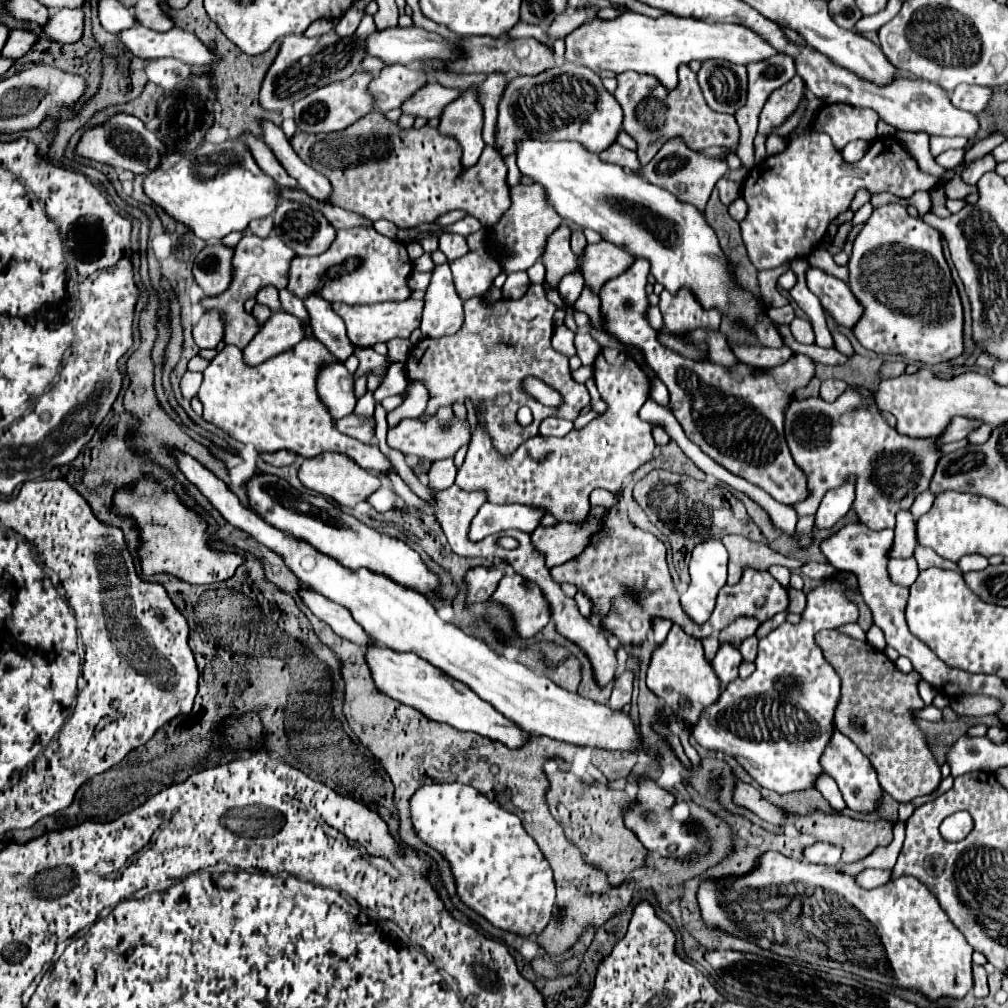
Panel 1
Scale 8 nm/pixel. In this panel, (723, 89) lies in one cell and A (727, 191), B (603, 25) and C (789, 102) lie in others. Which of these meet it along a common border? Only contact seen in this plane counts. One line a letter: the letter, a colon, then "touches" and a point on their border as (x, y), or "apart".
A: apart
B: touches (724, 60)
C: apart

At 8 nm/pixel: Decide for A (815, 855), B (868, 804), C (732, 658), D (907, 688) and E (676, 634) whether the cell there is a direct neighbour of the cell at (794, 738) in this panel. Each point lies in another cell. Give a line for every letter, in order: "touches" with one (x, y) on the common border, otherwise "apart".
A: apart
B: touches (824, 749)
C: touches (729, 682)
D: touches (832, 668)
E: touches (704, 707)

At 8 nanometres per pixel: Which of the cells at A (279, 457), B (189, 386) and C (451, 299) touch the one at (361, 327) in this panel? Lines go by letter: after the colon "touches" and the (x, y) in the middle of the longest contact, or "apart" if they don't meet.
A: apart
B: apart
C: touches (421, 312)

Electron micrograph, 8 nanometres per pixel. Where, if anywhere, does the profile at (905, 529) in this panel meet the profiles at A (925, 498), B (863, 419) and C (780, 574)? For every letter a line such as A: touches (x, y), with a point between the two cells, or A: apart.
A: touches (912, 515)
B: touches (896, 515)
C: apart

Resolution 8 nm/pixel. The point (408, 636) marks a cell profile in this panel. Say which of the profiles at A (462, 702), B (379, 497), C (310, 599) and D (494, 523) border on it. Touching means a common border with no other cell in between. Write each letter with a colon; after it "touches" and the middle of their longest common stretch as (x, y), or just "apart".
A: touches (455, 679)
B: apart
C: touches (340, 606)
D: apart

